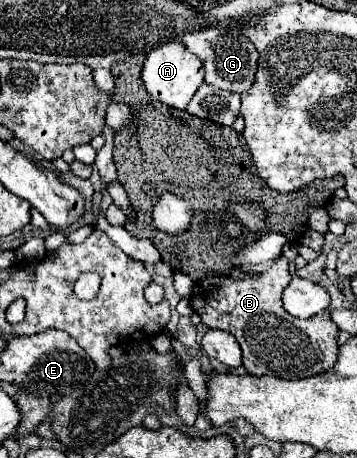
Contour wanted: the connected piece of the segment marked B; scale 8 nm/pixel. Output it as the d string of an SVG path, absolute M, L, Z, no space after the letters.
M280 256L274 266L258 278L234 280L230 276L208 276L196 282L192 308L208 328L232 332L242 348L244 368L252 376L280 376L288 380L310 378L326 372L338 358L340 330L330 320L330 312L312 318L296 318L282 306L282 292L292 280L288 262Z

